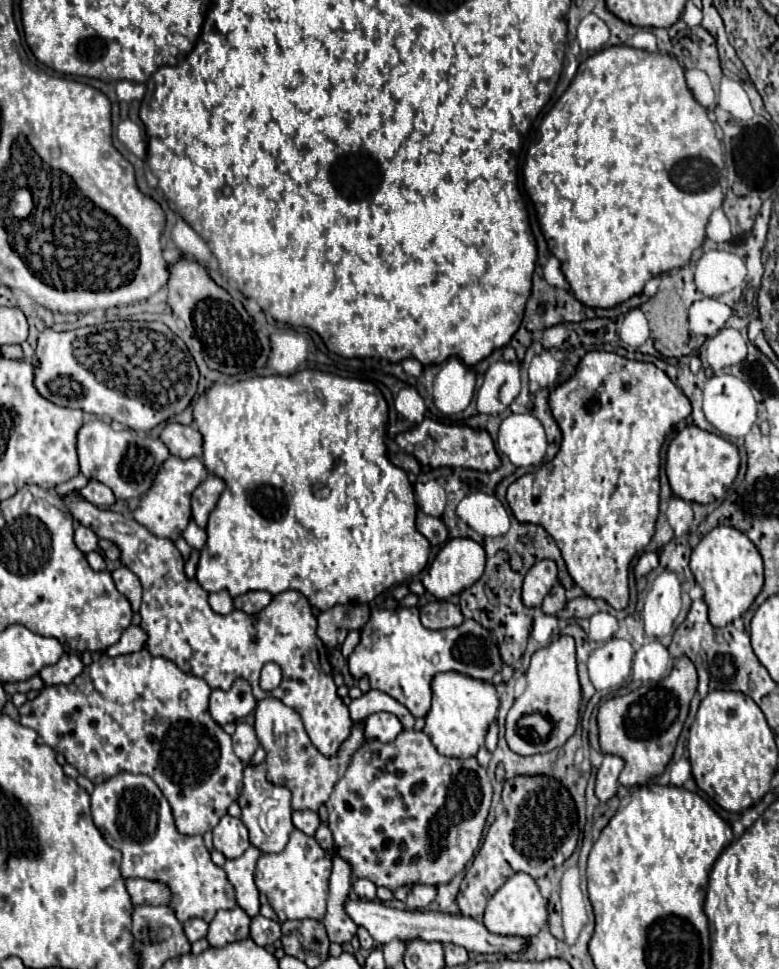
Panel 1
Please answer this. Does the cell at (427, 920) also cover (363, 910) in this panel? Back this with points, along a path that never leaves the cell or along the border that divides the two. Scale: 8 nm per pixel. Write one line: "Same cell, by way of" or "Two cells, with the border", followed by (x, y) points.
Same cell, by way of (392, 915)

